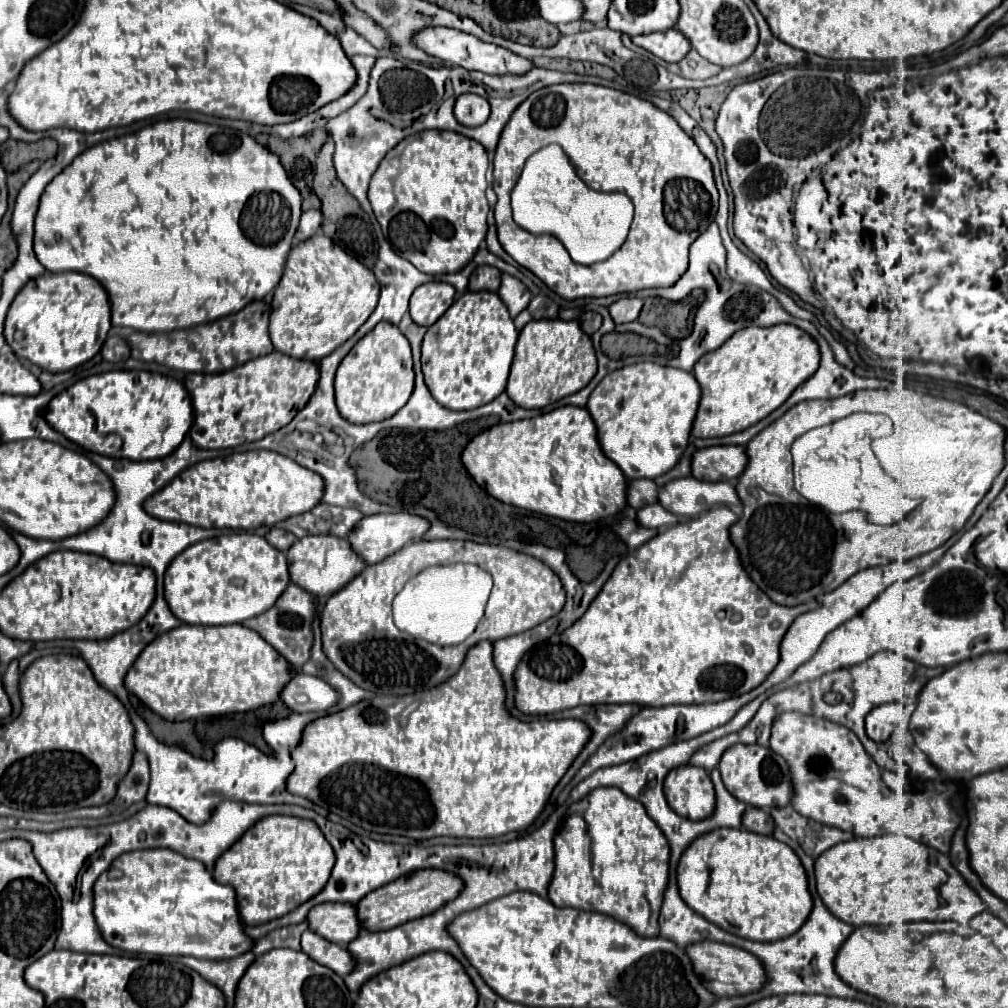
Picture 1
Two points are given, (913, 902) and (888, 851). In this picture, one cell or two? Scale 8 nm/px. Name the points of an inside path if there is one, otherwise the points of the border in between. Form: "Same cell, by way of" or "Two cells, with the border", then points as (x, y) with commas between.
Same cell, by way of (907, 901), (898, 890)

